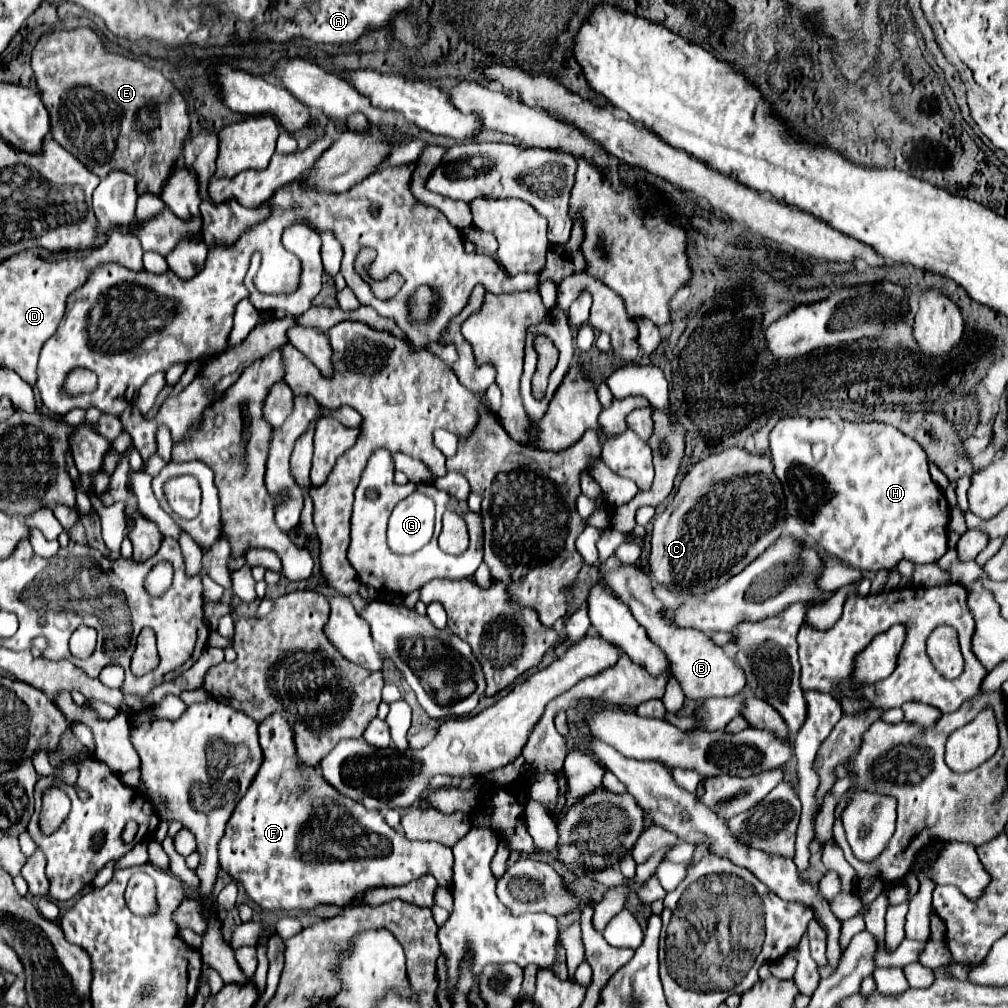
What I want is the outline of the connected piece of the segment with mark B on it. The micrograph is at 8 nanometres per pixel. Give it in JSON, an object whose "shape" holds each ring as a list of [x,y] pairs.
{"shape":[[[586,525],[586,529],[582,531],[582,535],[576,541],[578,553],[582,555],[586,565],[596,567],[602,573],[604,583],[632,611],[634,619],[646,629],[650,641],[662,649],[662,653],[666,655],[666,659],[670,663],[670,673],[680,683],[684,695],[692,701],[706,701],[710,697],[732,697],[734,693],[740,693],[746,685],[746,677],[744,677],[742,669],[738,665],[734,665],[734,661],[722,651],[722,647],[712,643],[712,639],[708,639],[702,631],[690,629],[690,627],[678,627],[678,625],[666,621],[666,617],[662,615],[664,605],[654,595],[650,579],[642,571],[642,567],[626,565],[626,563],[618,561],[616,555],[608,557],[606,561],[600,561],[600,555],[596,549],[600,535],[602,535],[602,529]]]}

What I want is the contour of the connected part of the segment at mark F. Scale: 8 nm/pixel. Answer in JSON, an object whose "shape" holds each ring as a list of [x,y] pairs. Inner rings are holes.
{"shape":[[[272,713],[264,717],[258,723],[258,731],[260,731],[260,747],[262,747],[262,765],[246,797],[242,797],[242,801],[236,805],[226,825],[226,833],[218,845],[220,867],[246,887],[254,903],[258,903],[262,909],[284,909],[284,911],[306,913],[324,903],[344,907],[358,893],[364,893],[366,889],[374,885],[406,885],[414,879],[420,879],[422,875],[432,875],[440,887],[452,885],[454,857],[452,857],[450,847],[442,843],[434,843],[434,841],[408,841],[404,833],[392,829],[378,811],[370,811],[362,803],[352,801],[344,797],[342,793],[338,793],[324,779],[320,767],[302,765],[296,753],[294,729],[280,713]],[[322,797],[330,797],[330,801],[338,801],[338,805],[346,805],[346,809],[354,813],[354,821],[358,821],[362,829],[370,829],[370,833],[378,833],[378,837],[386,837],[386,845],[390,845],[390,849],[386,849],[386,857],[350,857],[350,861],[322,861],[322,865],[318,865],[318,861],[314,861],[314,865],[306,865],[306,861],[298,861],[298,857],[294,857],[294,833],[298,833],[298,825],[302,825],[302,821],[310,817],[310,809],[314,809],[314,805],[318,805]]]}

